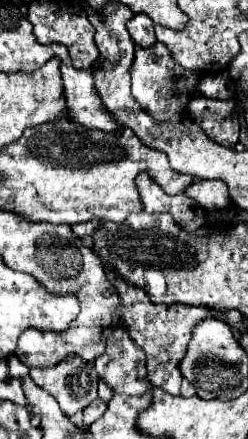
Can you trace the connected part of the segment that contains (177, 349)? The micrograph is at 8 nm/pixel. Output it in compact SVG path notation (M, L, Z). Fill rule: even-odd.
M109 263L103 265L111 285L115 287L121 303L125 305L123 325L129 331L133 343L137 343L147 355L149 383L177 395L181 391L181 381L183 381L179 363L185 357L185 347L191 339L191 331L201 319L217 317L217 311L209 311L209 307L185 307L181 303L175 303L171 307L151 303L151 299L145 295L145 291L141 291L141 287L133 287L131 283L125 283L125 279L113 279L113 271L109 271Z

